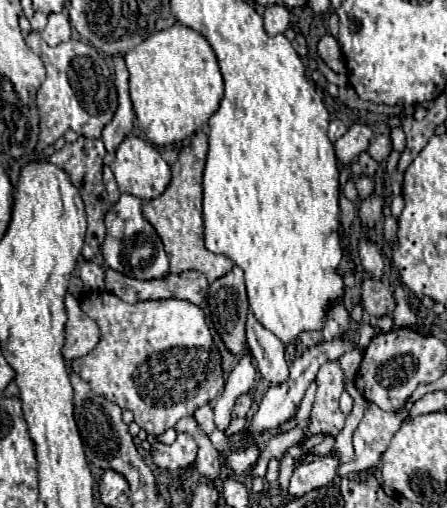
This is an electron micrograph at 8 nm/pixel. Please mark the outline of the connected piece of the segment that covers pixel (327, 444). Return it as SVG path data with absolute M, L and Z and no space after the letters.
M328 435L319 445L316 445L312 449L310 449L309 453L318 455L319 457L327 455L328 453L330 453L330 451L332 451L335 440L335 437Z

